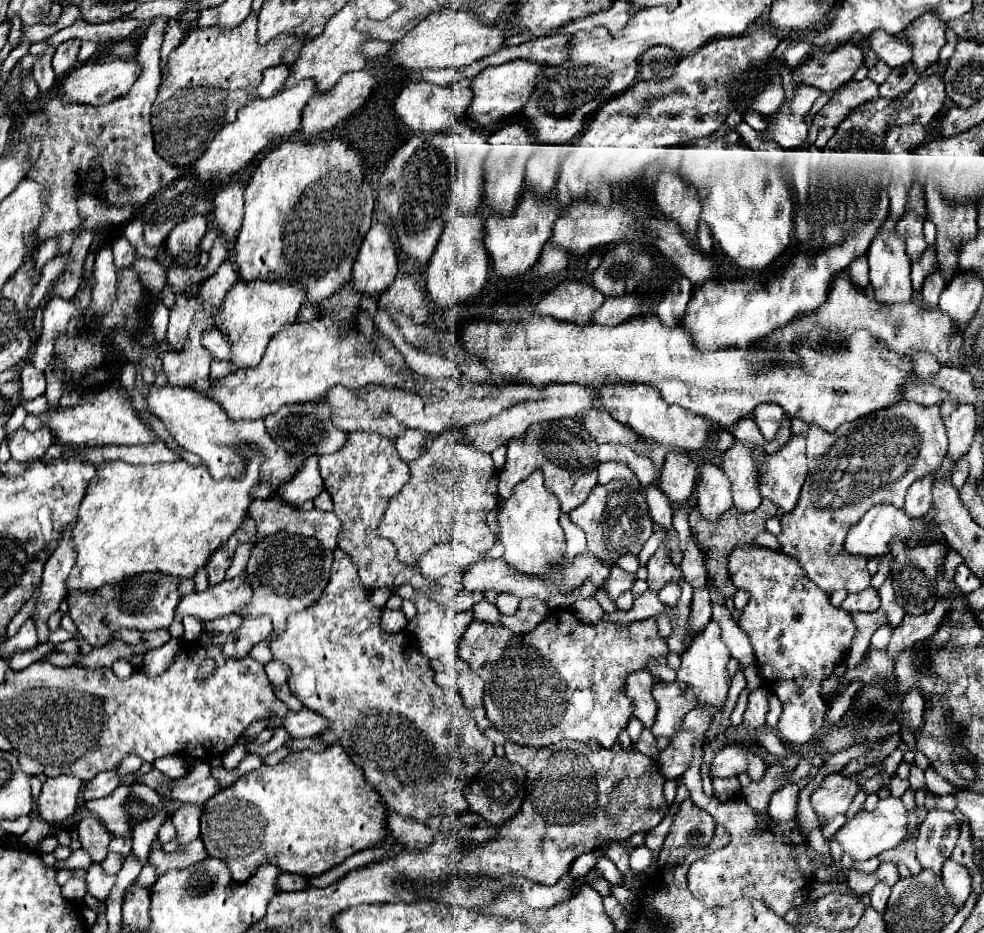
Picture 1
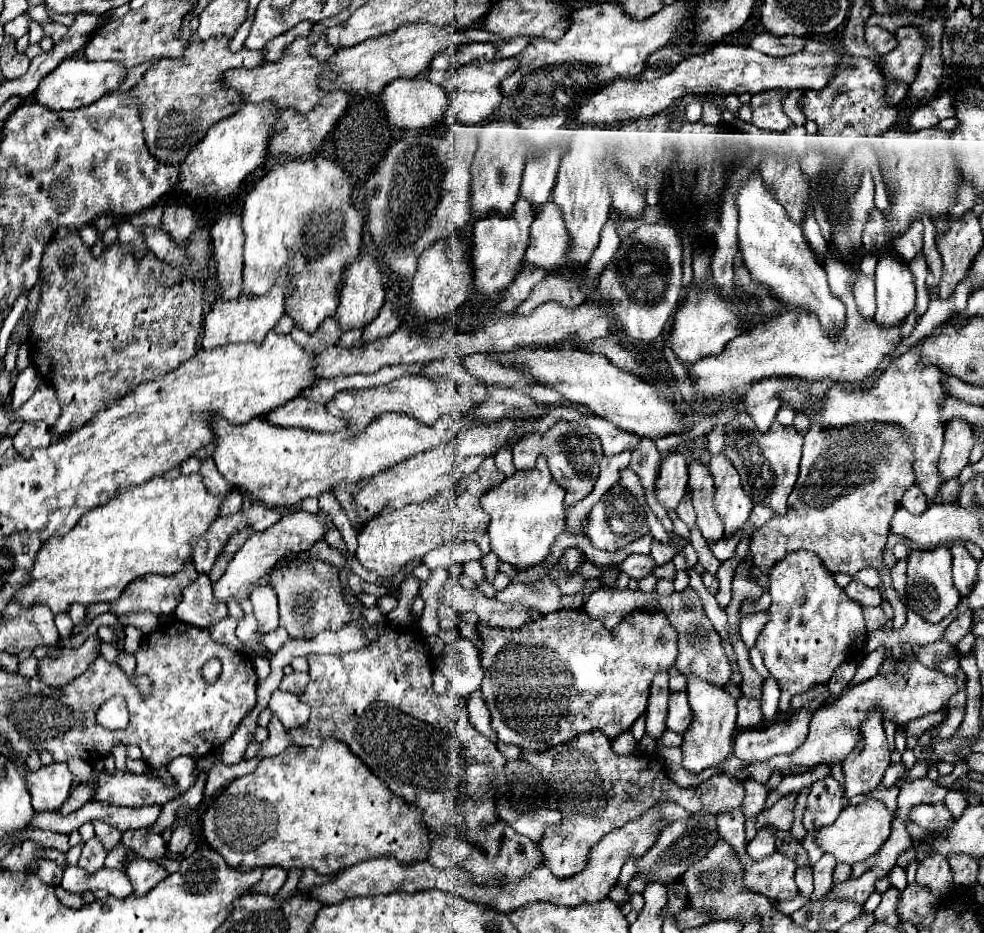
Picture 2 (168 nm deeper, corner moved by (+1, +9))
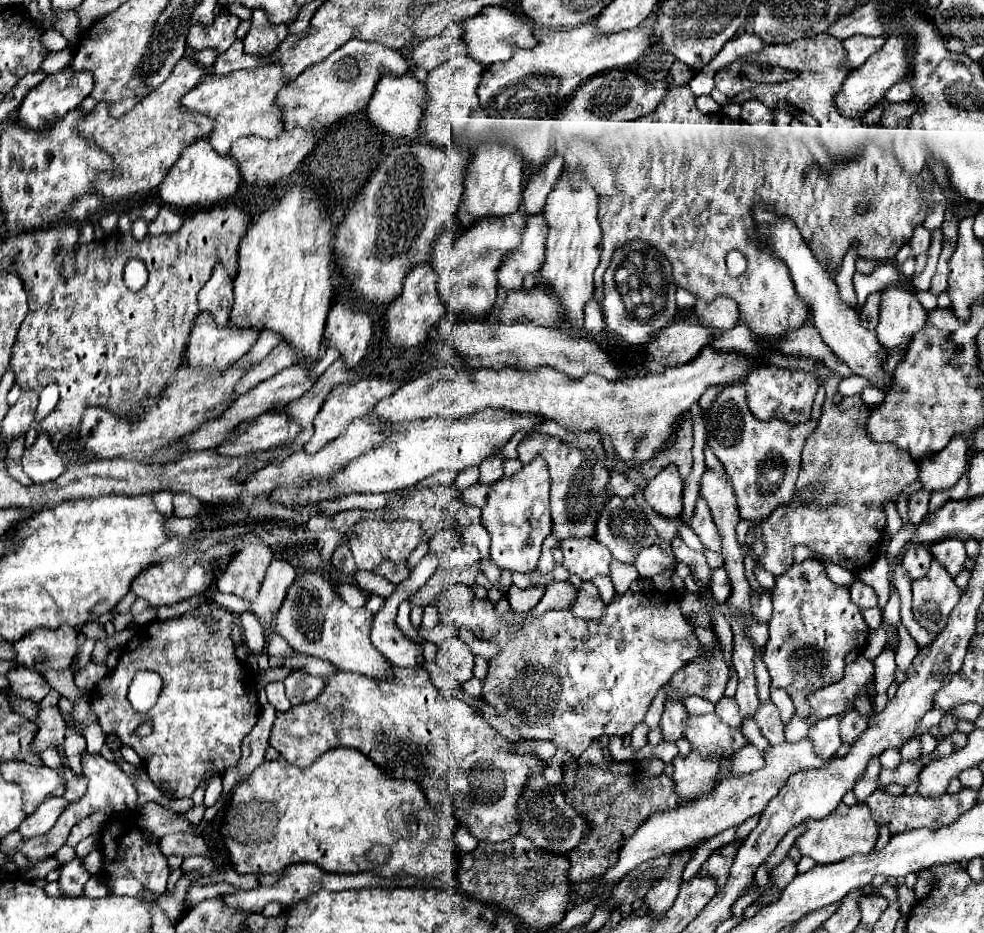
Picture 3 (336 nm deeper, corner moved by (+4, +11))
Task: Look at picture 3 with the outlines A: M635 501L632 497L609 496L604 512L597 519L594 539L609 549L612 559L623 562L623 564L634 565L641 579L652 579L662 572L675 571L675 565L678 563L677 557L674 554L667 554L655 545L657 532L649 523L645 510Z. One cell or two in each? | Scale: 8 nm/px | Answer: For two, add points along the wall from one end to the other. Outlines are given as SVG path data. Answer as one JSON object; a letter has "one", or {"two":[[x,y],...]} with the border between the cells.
{"A":{"two":[[654,545],[642,548],[638,552],[634,564]]}}

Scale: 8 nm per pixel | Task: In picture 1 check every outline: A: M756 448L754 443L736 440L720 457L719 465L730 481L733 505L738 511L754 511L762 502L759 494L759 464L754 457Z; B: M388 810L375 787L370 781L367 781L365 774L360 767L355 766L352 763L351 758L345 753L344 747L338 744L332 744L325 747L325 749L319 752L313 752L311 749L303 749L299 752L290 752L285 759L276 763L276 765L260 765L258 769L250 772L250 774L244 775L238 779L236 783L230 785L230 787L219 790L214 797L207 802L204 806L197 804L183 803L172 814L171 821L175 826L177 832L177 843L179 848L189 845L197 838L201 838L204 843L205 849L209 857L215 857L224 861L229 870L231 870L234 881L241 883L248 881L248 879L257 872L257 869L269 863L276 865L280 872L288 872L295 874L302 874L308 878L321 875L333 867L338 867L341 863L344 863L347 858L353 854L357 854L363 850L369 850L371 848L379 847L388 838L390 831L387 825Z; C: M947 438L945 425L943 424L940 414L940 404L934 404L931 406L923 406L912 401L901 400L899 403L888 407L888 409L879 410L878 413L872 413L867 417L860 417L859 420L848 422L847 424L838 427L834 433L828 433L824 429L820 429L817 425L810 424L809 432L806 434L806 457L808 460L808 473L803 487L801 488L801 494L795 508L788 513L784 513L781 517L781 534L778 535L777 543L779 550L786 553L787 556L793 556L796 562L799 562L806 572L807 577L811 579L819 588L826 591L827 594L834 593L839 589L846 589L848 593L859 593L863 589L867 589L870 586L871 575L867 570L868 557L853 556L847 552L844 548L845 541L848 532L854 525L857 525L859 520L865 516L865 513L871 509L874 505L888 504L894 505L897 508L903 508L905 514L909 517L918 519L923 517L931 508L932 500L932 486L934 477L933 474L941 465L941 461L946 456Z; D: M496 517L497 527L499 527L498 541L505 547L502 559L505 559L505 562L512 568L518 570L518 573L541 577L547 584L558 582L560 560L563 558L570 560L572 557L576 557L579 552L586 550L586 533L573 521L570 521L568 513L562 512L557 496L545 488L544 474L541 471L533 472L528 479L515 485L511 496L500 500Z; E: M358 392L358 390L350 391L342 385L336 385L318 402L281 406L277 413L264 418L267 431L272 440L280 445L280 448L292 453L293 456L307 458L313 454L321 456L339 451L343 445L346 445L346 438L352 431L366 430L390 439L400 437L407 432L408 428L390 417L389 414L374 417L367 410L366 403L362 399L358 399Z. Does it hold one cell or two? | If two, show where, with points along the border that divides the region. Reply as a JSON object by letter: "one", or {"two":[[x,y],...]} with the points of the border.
{"A":"one","B":{"two":[[203,807],[199,818],[200,837]]},"C":{"two":[[932,476],[922,476],[906,489],[903,507]]},"D":{"two":[[562,512],[558,522],[564,534],[564,557]]},"E":{"two":[[318,402],[323,403],[328,408],[333,422],[347,434]]}}

